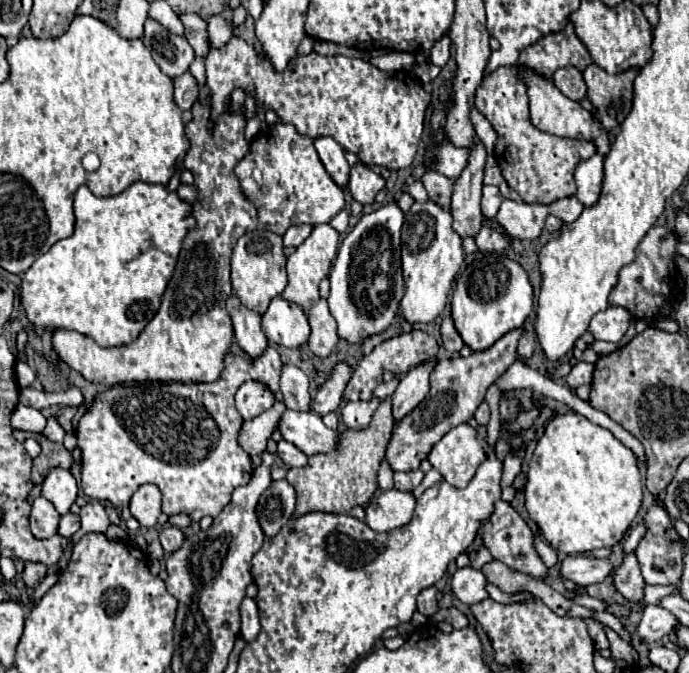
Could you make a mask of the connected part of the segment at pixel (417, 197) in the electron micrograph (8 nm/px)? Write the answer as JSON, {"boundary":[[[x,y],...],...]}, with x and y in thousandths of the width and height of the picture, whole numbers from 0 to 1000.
{"boundary":[[[610,269],[595,272],[592,281],[589,281],[589,287],[592,287],[601,299],[618,299],[618,296],[621,296],[621,287],[618,287],[618,281],[615,281],[615,275],[612,275]]]}

